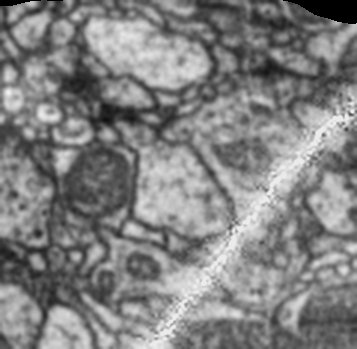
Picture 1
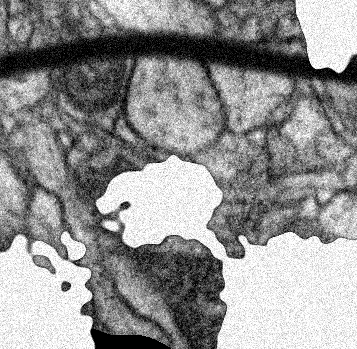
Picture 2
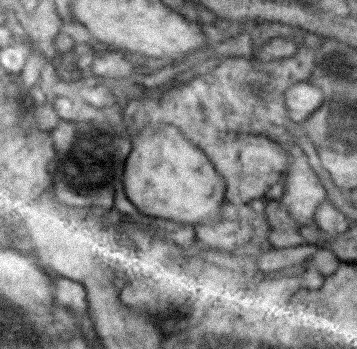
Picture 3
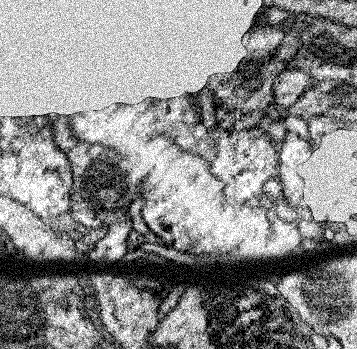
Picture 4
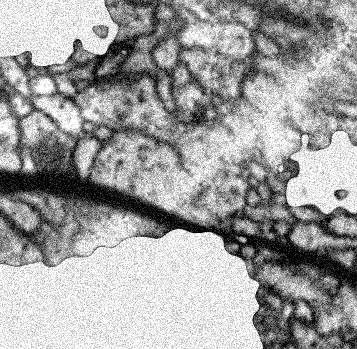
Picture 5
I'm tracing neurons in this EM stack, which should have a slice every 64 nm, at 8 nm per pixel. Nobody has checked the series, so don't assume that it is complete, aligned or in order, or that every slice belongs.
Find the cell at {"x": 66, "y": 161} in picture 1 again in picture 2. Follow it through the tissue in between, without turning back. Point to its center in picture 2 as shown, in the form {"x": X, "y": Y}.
{"x": 90, "y": 77}

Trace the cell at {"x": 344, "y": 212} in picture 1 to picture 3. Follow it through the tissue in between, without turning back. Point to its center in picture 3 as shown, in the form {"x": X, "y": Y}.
{"x": 303, "y": 193}

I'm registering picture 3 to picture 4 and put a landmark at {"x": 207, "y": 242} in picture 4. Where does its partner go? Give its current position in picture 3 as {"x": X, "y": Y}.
{"x": 187, "y": 217}

